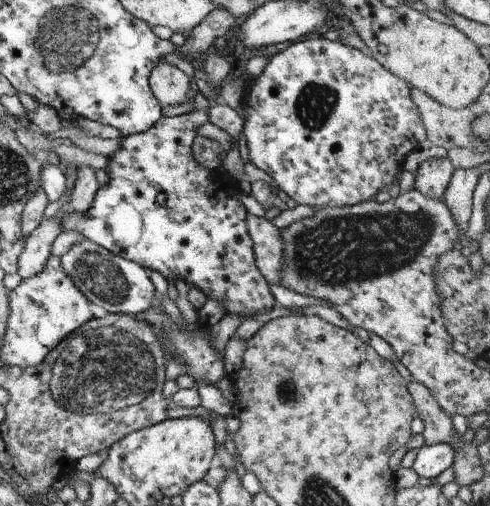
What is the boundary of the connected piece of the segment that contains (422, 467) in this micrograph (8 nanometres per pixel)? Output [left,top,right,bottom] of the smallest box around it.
[412,444,455,478]

